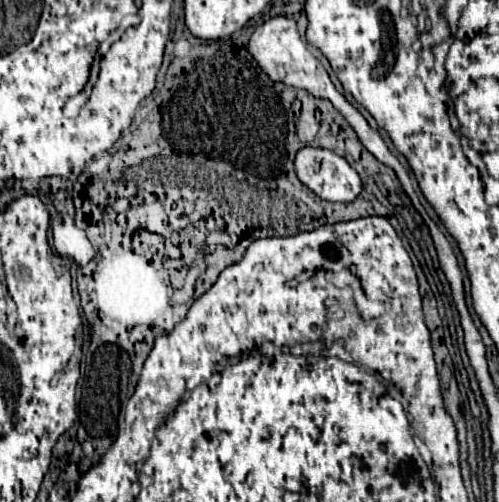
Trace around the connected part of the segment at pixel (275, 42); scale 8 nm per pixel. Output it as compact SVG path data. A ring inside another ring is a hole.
M274 16L274 18L268 18L264 24L260 24L260 26L254 30L254 34L250 36L248 52L254 56L254 60L256 60L258 66L268 74L270 80L282 82L282 84L292 86L292 88L304 88L304 90L308 90L308 92L310 92L312 96L316 96L316 98L330 100L330 102L334 104L334 108L344 116L344 120L354 128L354 132L358 134L360 142L364 144L364 148L366 148L368 152L372 152L382 164L390 166L390 168L396 172L402 188L412 188L412 182L410 182L408 172L402 168L402 164L398 162L398 158L396 158L394 154L390 154L390 150L388 150L388 146L384 144L382 136L380 136L376 130L372 130L370 124L366 122L366 118L334 88L334 84L332 84L328 72L324 70L324 66L310 54L306 42L302 42L302 38L300 38L300 34L298 34L298 30L296 30L296 22L294 22L292 18Z

